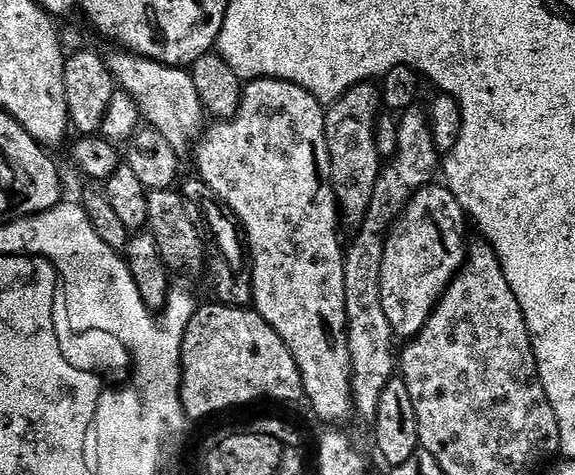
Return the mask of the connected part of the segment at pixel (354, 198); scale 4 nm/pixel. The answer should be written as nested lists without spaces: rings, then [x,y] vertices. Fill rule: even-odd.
[[[365,83],[346,90],[338,100],[327,106],[324,115],[322,149],[323,152],[324,149],[328,152],[326,181],[336,188],[336,197],[340,200],[338,213],[343,224],[345,221],[346,224],[352,225],[351,227],[358,227],[364,222],[364,216],[368,213],[372,184],[382,161],[377,153],[374,136],[381,109],[379,88],[375,84]]]

